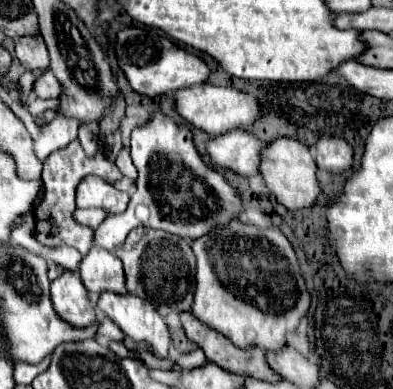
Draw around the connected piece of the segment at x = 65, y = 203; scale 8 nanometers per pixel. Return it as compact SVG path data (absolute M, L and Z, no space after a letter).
M75 139L73 143L69 143L69 147L63 147L61 151L53 151L53 155L45 159L41 173L43 197L39 205L35 207L35 239L41 245L47 245L47 247L69 245L69 247L79 249L81 255L87 255L89 249L93 247L93 227L85 227L73 219L75 209L77 209L75 189L77 189L77 183L87 175L97 175L109 183L115 183L123 177L117 165L105 159L105 149L99 149L95 155L87 155L79 139Z

